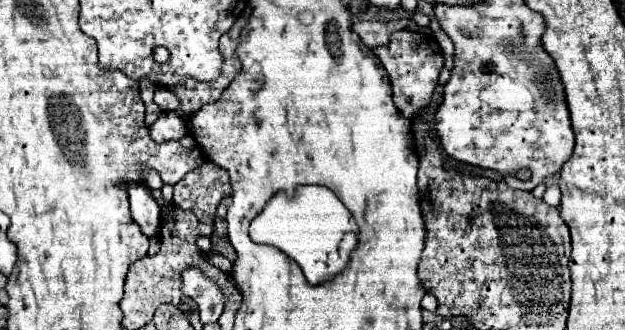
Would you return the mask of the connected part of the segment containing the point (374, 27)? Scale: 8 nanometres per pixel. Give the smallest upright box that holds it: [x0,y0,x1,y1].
[353,20,409,48]

